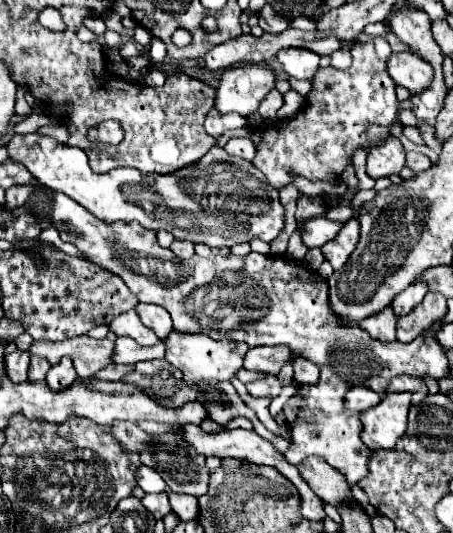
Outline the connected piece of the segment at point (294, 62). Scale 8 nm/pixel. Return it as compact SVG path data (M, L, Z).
M282 49L278 53L278 61L282 63L284 71L294 79L312 79L318 71L320 55L308 49Z

